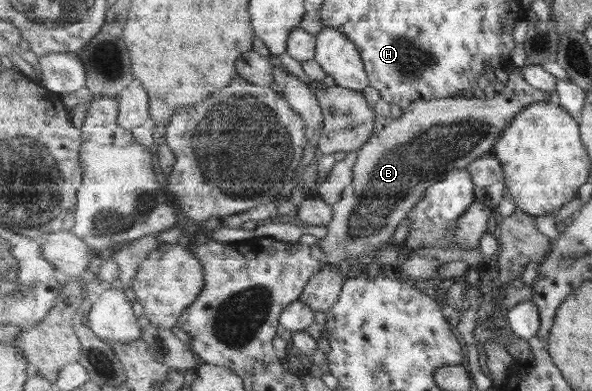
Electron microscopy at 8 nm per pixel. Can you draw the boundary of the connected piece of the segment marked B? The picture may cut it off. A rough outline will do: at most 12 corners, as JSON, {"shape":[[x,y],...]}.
{"shape":[[510,65],[492,99],[375,113],[317,241],[369,260],[447,171],[552,101]]}

